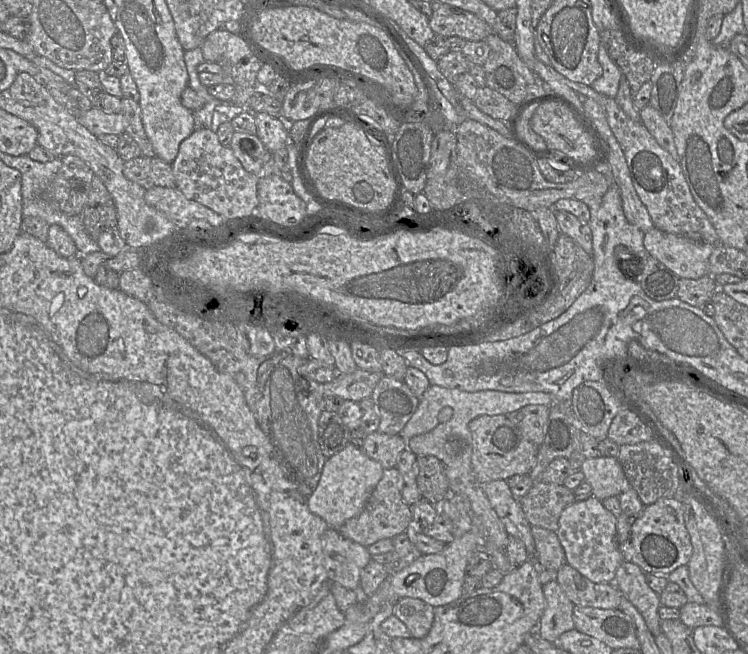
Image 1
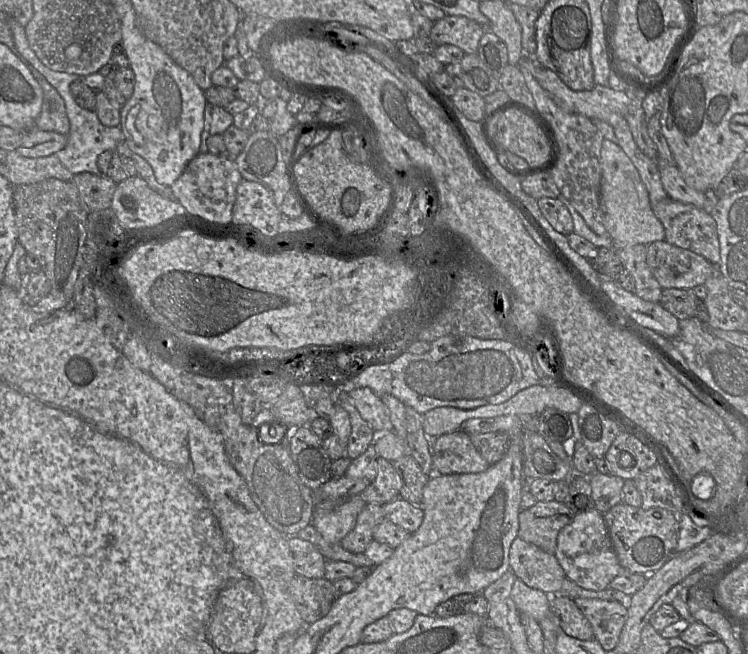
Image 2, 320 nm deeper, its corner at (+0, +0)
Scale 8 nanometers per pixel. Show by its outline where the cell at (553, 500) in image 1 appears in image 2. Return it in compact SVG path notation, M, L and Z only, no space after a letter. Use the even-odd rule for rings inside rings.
M537 501L531 508L519 512L517 537L554 554L559 531L570 524L574 516L564 503Z

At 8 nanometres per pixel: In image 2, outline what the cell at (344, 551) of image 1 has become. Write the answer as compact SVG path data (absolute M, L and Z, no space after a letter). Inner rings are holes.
M287 536L297 575L306 578L324 578L326 559L311 542L298 536Z

